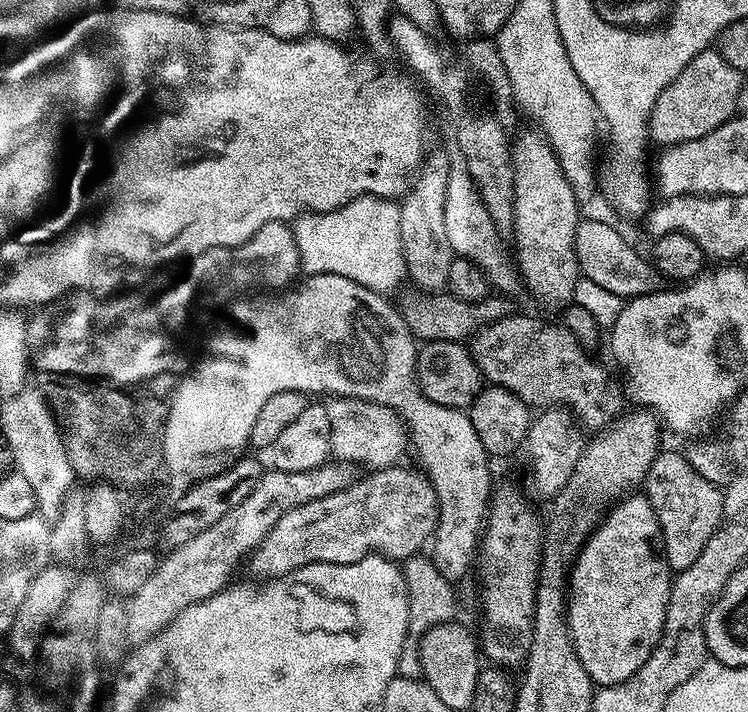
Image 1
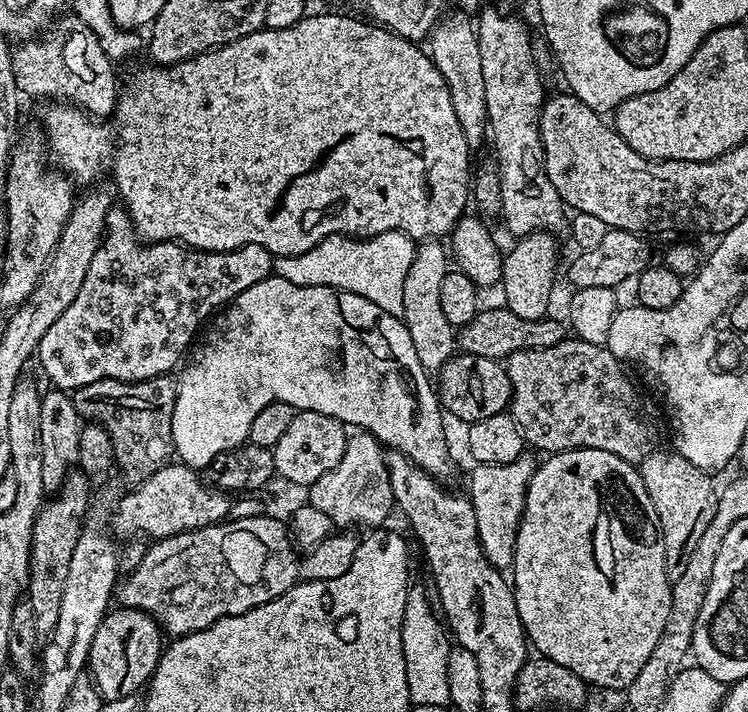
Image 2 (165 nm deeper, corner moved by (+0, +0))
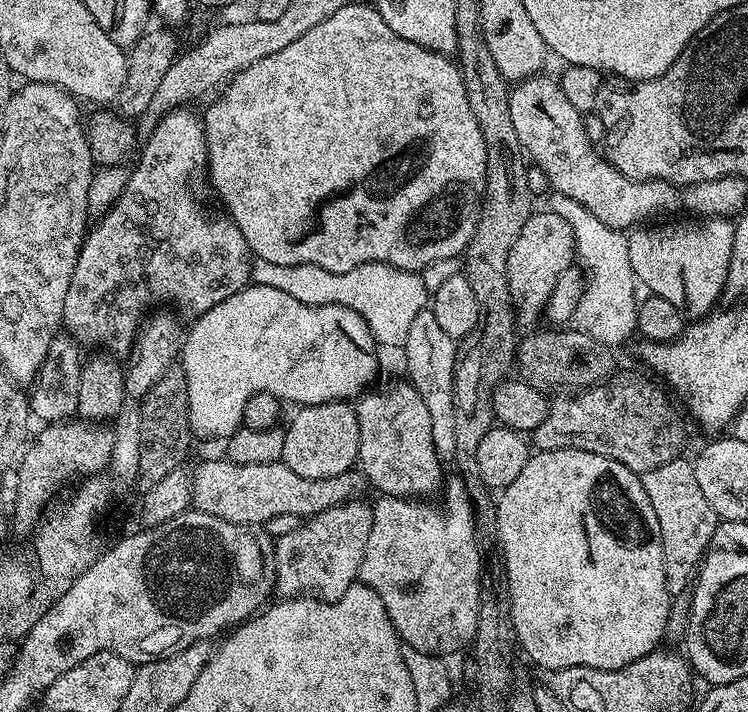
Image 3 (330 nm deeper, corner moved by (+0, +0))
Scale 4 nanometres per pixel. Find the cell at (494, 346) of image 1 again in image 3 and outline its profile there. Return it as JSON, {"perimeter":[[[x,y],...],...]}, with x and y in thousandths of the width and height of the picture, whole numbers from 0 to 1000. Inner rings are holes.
{"perimeter":[[[856,528],[824,532],[755,555],[755,562],[739,560],[725,598],[710,607],[710,622],[725,635],[783,632],[805,638],[852,666],[905,645],[913,636],[914,596],[893,563],[894,552],[881,538],[870,539]]]}

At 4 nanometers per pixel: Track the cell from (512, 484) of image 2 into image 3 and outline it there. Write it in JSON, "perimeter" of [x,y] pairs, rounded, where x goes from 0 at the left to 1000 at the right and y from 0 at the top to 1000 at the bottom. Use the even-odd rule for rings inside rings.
{"perimeter":[[[600,667],[596,691],[598,685],[594,736],[588,736],[587,716],[572,709],[576,706],[509,695],[508,704],[496,709],[495,756],[489,756],[479,810],[480,819],[499,826],[511,840],[511,851],[516,851],[516,862],[536,900],[584,924],[600,924],[635,899],[644,836],[642,808],[650,799],[620,670]]]}

